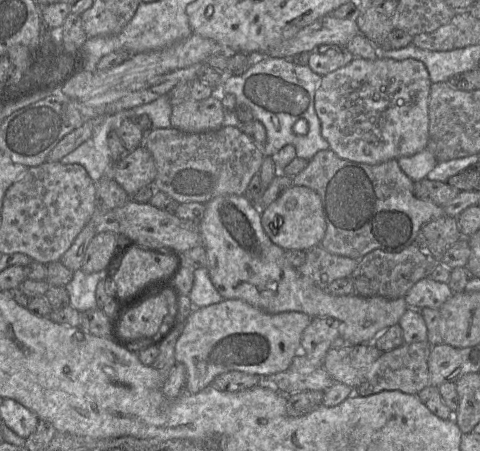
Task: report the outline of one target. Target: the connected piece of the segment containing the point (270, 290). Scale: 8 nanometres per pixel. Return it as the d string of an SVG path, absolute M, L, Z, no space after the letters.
M244 195L218 196L205 204L206 210L199 223L202 245L206 252L207 269L215 289L224 300L242 300L266 313L301 312L311 318L331 317L339 322L339 337L346 345L369 344L384 330L397 325L409 309L403 298L384 299L356 294L332 296L300 276L285 256L285 250L275 245L261 224L261 209Z

